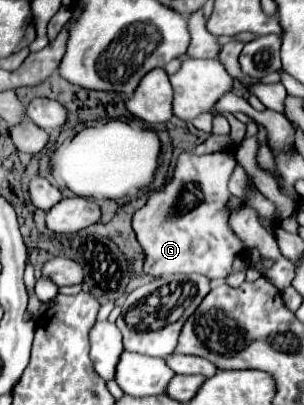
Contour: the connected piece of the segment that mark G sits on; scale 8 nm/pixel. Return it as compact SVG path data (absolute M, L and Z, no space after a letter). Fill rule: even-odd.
M221 150L213 154L197 156L193 152L181 152L173 170L171 180L157 192L151 192L147 204L139 208L133 218L131 226L135 230L135 236L143 248L145 264L143 274L145 276L169 276L169 274L203 274L209 280L227 278L231 274L231 264L235 256L245 254L245 244L237 238L237 234L229 226L229 210L227 202L231 198L231 192L227 190L227 182L237 166L235 150Z

